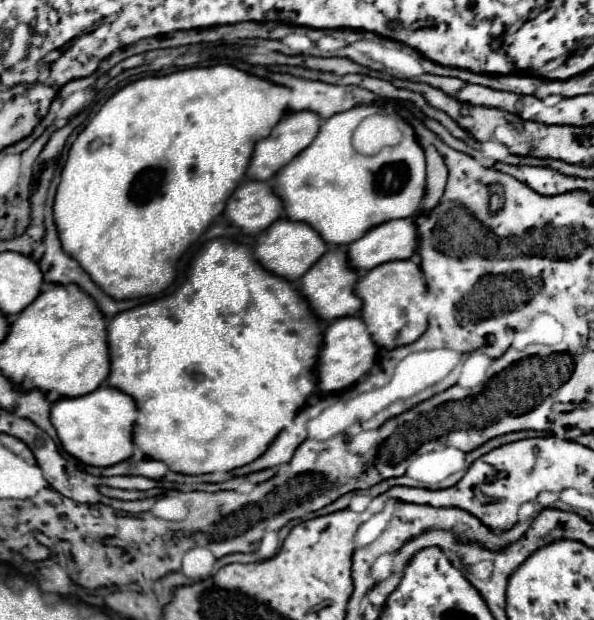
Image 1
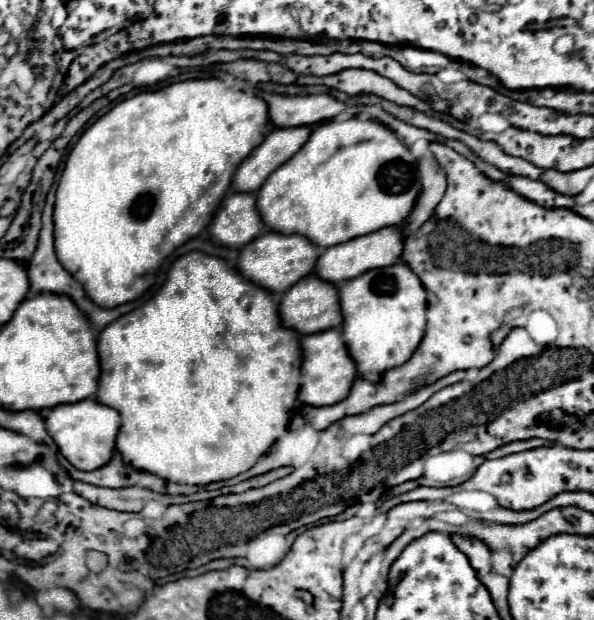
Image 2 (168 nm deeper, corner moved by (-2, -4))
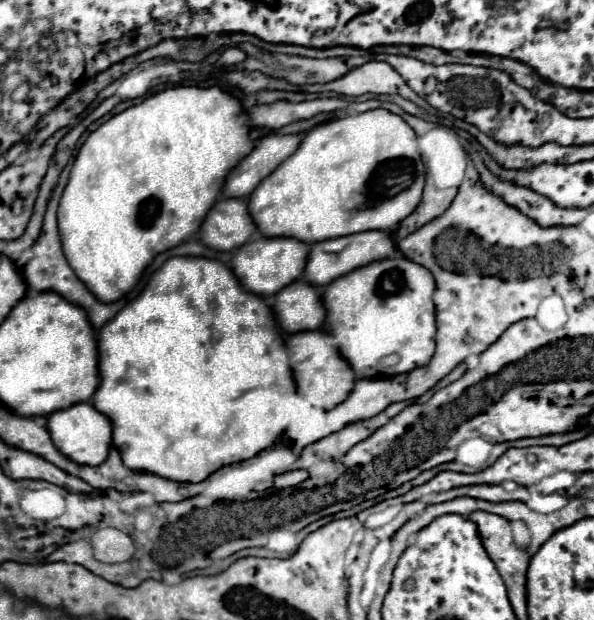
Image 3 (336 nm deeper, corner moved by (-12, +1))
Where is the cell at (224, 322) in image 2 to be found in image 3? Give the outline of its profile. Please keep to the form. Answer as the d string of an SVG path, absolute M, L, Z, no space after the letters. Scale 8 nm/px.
M172 257L150 275L140 295L132 299L112 321L108 321L108 325L100 329L98 371L100 371L100 385L90 401L100 413L104 413L112 421L112 445L120 451L124 465L134 471L148 471L158 477L180 483L200 483L220 467L252 459L262 449L268 449L288 427L288 417L284 417L284 413L276 413L276 405L284 403L286 397L296 393L296 385L292 379L292 365L286 355L282 333L272 317L272 309L266 305L262 297L248 293L224 263L204 257Z

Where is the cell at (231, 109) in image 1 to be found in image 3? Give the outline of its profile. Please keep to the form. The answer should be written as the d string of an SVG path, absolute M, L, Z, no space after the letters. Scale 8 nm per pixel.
M174 87L150 95L138 105L102 123L80 147L58 207L62 249L74 273L102 303L128 293L152 259L200 229L200 221L222 191L224 177L256 145L248 135L240 103L218 87Z

